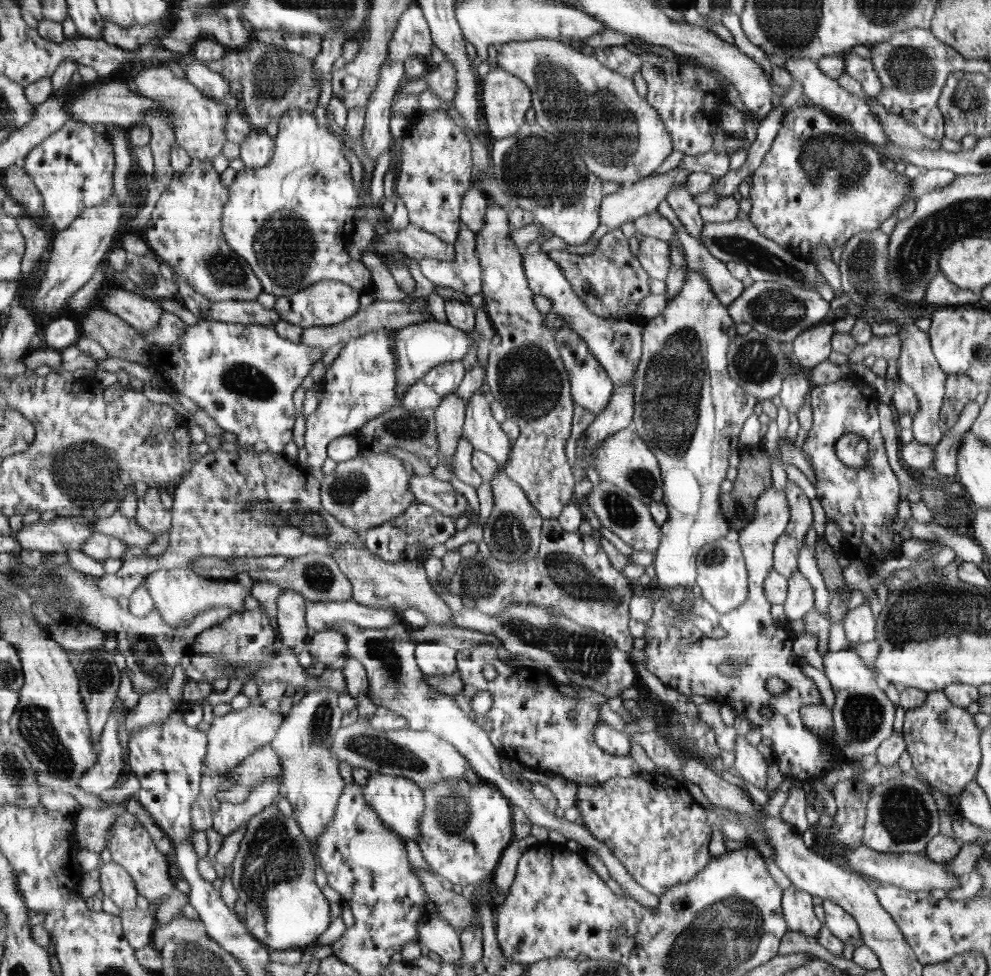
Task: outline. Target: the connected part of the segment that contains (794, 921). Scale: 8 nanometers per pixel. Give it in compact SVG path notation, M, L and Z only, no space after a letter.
M791 885L784 890L783 903L790 932L796 931L817 940L818 931L822 927L814 913L813 897Z

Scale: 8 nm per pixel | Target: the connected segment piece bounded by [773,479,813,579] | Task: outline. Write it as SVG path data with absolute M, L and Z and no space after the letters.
M790 479L786 483L785 495L789 521L773 546L773 570L788 579L797 570L798 553L804 545L808 528L813 525L813 510L802 488Z

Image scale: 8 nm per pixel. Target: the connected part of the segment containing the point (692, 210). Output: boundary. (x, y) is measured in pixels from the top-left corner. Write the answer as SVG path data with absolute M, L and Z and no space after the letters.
M678 188L670 191L666 201L684 226L684 233L689 233L699 241L705 222L699 214L699 206L694 202L692 195L685 188Z

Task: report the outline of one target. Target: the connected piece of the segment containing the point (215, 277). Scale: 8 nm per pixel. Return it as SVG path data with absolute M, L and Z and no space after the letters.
M192 159L186 171L174 172L170 185L160 194L150 220L146 222L143 238L162 262L168 262L175 281L183 278L196 293L204 295L208 300L256 301L264 291L261 280L254 275L246 259L229 246L224 235L225 206L229 202L229 190L224 185L221 174L216 172L211 162Z

